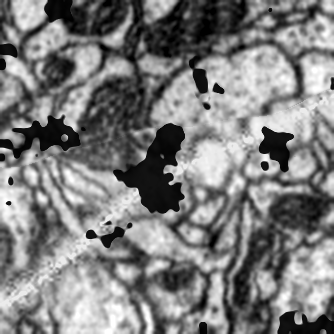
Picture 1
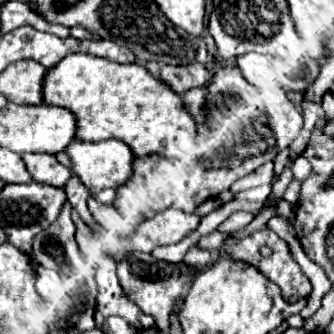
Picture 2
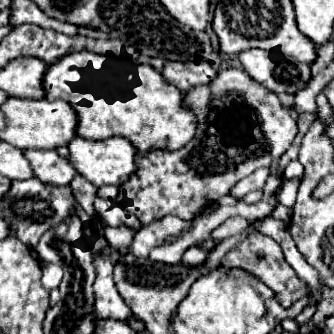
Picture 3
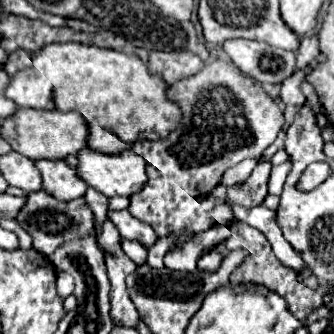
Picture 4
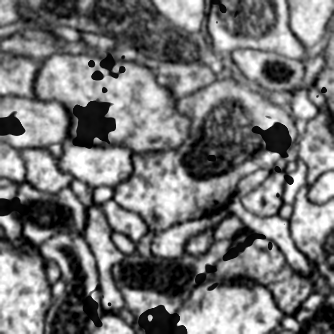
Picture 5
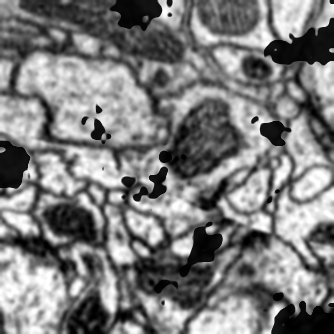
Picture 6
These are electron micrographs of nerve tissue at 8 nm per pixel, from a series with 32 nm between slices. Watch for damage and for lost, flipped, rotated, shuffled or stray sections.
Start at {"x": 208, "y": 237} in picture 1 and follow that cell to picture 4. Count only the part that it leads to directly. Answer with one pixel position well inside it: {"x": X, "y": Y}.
{"x": 136, "y": 252}

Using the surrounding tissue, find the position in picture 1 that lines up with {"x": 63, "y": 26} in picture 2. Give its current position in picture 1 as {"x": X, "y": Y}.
{"x": 282, "y": 16}

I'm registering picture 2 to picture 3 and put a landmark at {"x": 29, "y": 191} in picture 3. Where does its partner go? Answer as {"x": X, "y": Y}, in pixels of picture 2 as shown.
{"x": 24, "y": 196}

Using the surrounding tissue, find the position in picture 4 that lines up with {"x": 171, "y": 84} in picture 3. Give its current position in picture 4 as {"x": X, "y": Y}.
{"x": 158, "y": 74}

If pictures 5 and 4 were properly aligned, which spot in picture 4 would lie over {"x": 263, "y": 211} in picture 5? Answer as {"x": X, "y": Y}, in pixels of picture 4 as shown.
{"x": 250, "y": 201}

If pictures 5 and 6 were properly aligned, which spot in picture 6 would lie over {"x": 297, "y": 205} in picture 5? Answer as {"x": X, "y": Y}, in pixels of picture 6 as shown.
{"x": 281, "y": 202}

